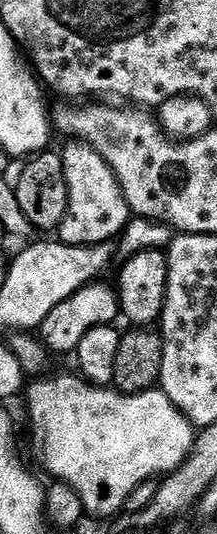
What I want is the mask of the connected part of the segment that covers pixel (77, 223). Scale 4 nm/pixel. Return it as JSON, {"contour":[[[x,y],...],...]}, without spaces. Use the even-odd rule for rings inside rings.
{"contour":[[[72,142],[63,149],[64,172],[66,182],[72,196],[70,197],[70,209],[60,225],[57,236],[64,244],[77,247],[89,244],[104,244],[114,241],[128,226],[132,212],[125,191],[117,181],[117,175],[111,170],[111,166],[90,144]],[[93,212],[105,212],[109,220],[113,220],[113,228],[109,232],[93,232],[93,238],[89,241],[87,224]],[[109,212],[125,212],[127,214],[109,214]]]}

